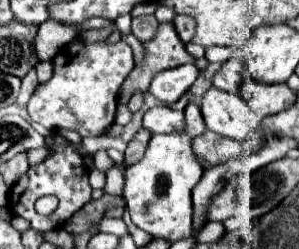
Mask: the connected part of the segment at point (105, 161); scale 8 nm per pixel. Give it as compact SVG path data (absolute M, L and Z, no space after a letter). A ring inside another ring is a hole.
M97 151L97 153L93 155L93 159L95 159L95 167L97 167L99 171L109 171L109 169L113 167L113 159L107 155L107 151Z

